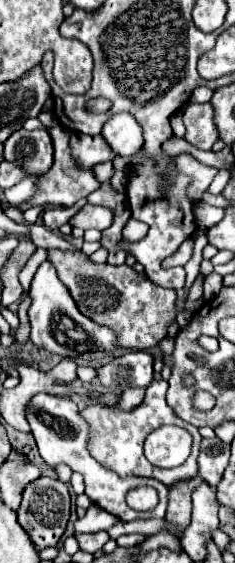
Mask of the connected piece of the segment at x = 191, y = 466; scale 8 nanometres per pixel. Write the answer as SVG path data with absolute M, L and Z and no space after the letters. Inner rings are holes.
M153 381L149 387L147 387L147 393L145 393L145 399L139 407L135 407L133 411L121 411L121 409L111 409L111 407L85 407L81 411L81 417L89 423L89 453L101 463L105 465L107 469L115 471L119 477L131 477L131 475L137 475L137 477L153 477L161 483L165 483L167 487L173 485L175 481L181 481L181 479L191 479L197 475L197 458L200 453L201 435L199 435L199 429L191 423L185 423L183 419L179 419L175 415L175 411L167 405L165 401L165 391L167 391L167 381ZM161 425L179 425L179 427L185 427L191 431L193 437L193 453L189 457L187 463L183 463L181 467L175 467L175 469L159 469L159 467L153 467L145 455L143 455L143 441L145 437L155 431L157 427Z

